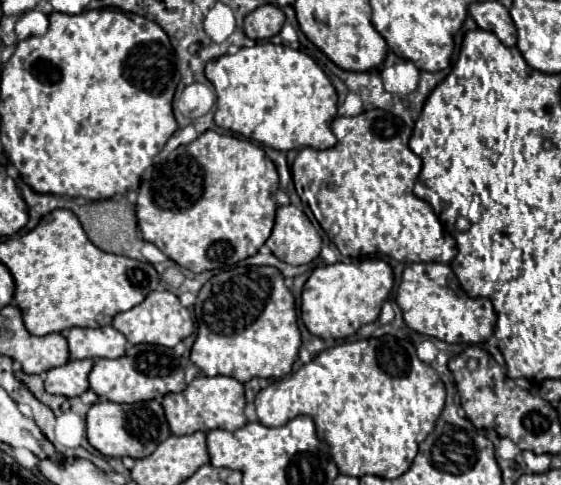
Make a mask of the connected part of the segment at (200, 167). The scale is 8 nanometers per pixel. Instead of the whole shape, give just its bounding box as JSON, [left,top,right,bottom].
[137,129,277,273]

